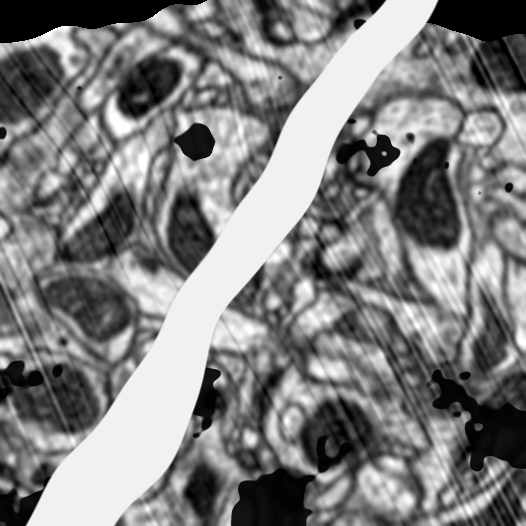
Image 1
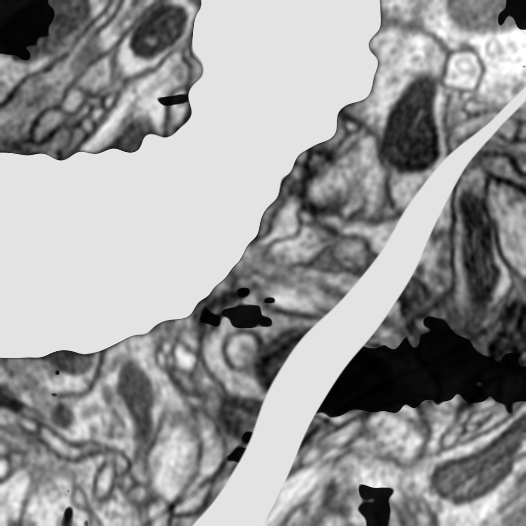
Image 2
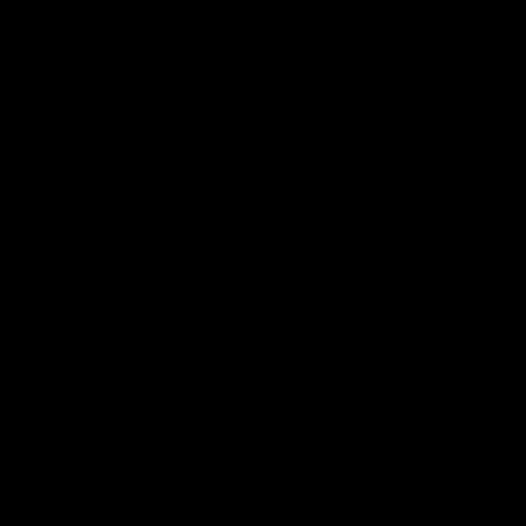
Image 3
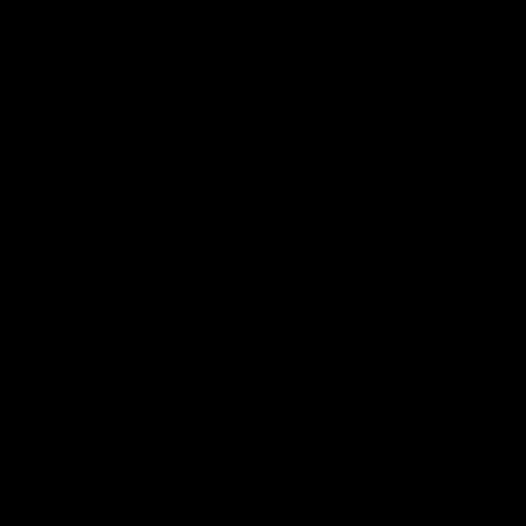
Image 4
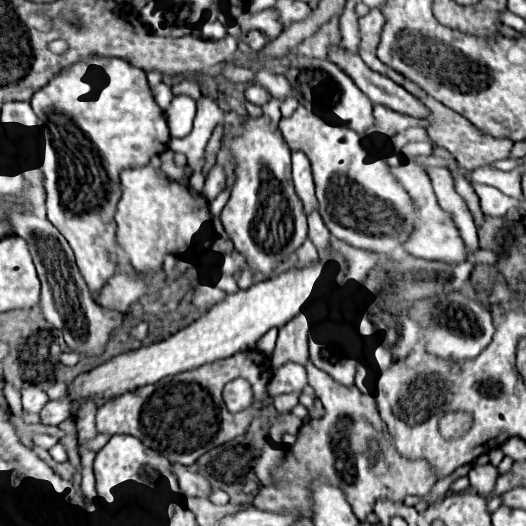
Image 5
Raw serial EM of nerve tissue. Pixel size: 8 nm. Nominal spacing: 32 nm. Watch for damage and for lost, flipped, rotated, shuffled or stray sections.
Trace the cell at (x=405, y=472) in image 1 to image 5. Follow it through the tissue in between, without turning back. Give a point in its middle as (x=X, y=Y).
(x=123, y=473)

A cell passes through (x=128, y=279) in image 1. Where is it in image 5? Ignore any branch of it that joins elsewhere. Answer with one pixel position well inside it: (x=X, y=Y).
(x=236, y=323)

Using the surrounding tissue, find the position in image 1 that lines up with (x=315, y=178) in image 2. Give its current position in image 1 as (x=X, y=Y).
(x=326, y=246)

